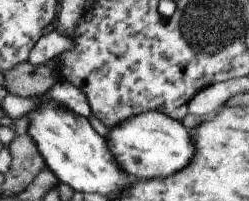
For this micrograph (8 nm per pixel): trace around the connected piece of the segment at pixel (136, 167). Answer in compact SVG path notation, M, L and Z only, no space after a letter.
M148 111L119 122L106 137L109 151L120 168L137 180L165 177L189 166L195 146L189 129L163 112Z

